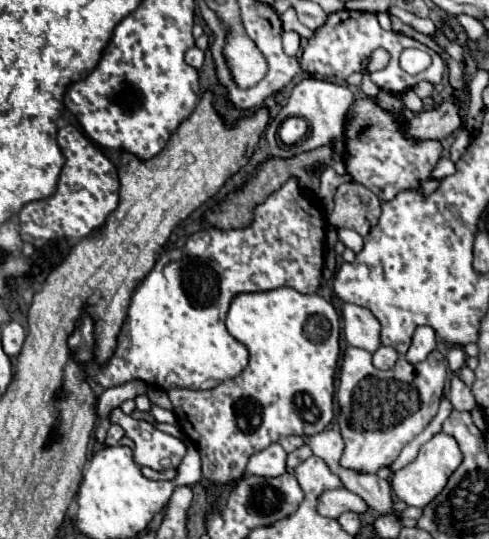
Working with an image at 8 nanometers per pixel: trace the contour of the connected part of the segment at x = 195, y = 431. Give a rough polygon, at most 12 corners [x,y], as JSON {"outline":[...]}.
{"outline":[[289,287],[243,293],[241,375],[169,389],[203,477],[333,421],[339,315]]}

